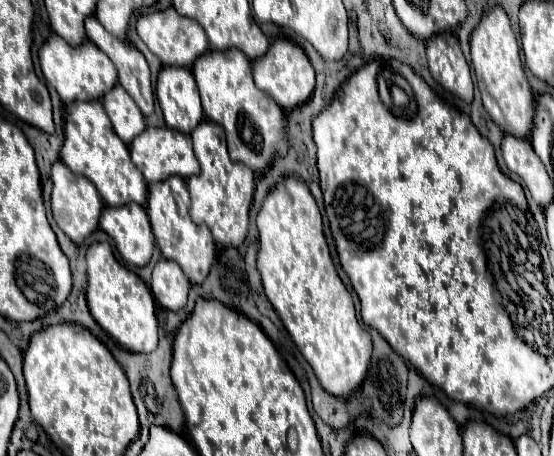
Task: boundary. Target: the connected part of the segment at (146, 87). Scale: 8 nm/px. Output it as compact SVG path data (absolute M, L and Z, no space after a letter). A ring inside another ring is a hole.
M89 17L85 21L85 29L89 41L93 41L117 67L119 83L123 85L123 89L133 97L141 113L149 117L155 109L155 99L153 99L149 65L143 53L137 51L133 45L113 37L95 17Z

